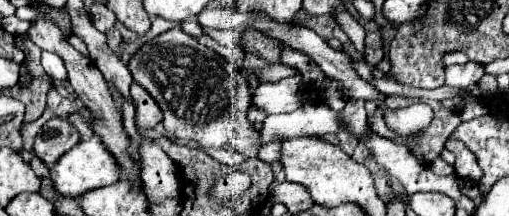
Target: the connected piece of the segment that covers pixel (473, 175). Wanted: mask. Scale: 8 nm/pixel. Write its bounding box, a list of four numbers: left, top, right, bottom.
[445,139,482,183]

